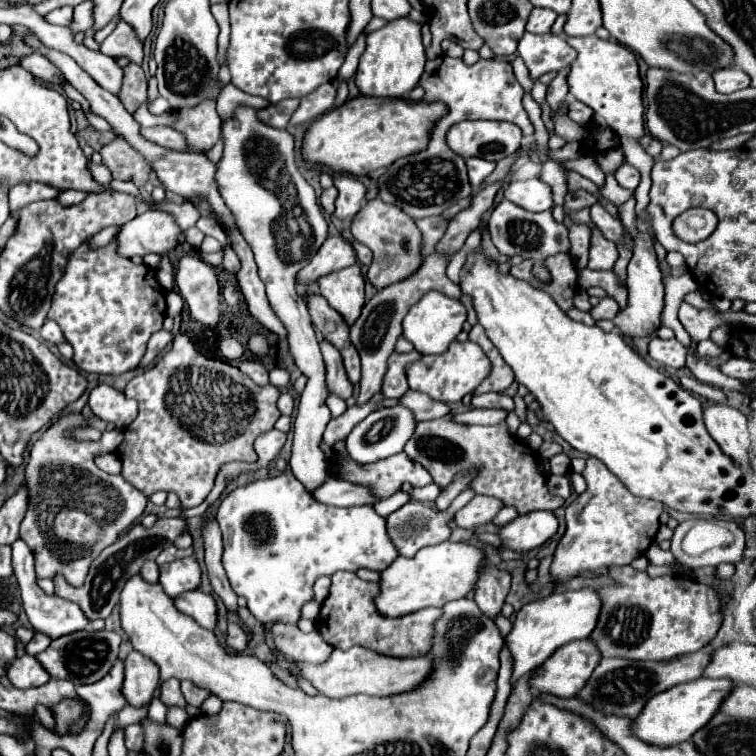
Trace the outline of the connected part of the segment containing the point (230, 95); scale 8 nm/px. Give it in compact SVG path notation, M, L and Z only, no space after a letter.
M227 83L217 99L217 113L221 119L225 119L225 115L233 113L233 107L237 107L237 103L251 103L251 107L261 109L261 103L267 103L261 97L253 97L241 89L237 89L233 83Z

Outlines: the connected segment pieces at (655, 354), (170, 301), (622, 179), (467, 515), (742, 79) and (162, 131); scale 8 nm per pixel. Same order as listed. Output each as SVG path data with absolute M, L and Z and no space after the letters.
M653 337L651 343L649 343L649 355L659 363L659 365L665 365L665 367L683 367L685 365L685 347L681 343L677 343L675 339L669 339L669 341L663 341L659 337Z
M171 291L171 293L167 295L167 313L169 313L169 317L179 317L181 309L183 309L183 301L181 301L179 293Z
M623 163L619 169L617 169L617 183L621 185L621 187L625 187L625 189L631 189L631 191L635 191L637 189L637 185L639 185L639 173L637 173L637 169L633 167L633 165L629 165L629 163Z
M475 495L463 509L457 511L455 523L463 529L475 529L479 525L489 523L501 507L503 507L503 503L497 501L497 499Z
M725 67L725 69L717 69L713 73L715 79L715 89L721 93L733 93L737 89L745 89L749 87L751 79L745 71L737 69L737 67Z
M151 125L151 127L141 127L141 135L147 139L147 141L153 141L161 147L167 147L167 149L185 149L185 137L177 131L171 129L171 125Z

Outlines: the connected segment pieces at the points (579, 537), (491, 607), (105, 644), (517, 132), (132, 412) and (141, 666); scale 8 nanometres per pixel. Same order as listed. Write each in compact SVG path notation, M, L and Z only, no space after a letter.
M587 459L583 477L587 481L587 491L567 507L567 529L553 553L549 571L553 585L565 583L585 571L605 575L609 567L629 565L635 557L641 557L649 549L659 529L663 503L635 497L599 459Z
M489 565L481 569L481 577L475 585L475 603L493 621L501 613L501 607L509 593L509 583L511 583L511 573L499 571L497 567L495 571L491 571Z
M105 629L103 631L75 631L59 639L53 639L51 645L37 655L37 659L49 671L51 677L69 679L71 683L75 683L75 687L79 687L85 683L95 683L109 673L109 669L117 661L119 645L121 645L121 637Z
M461 121L449 129L447 143L463 159L481 157L497 163L519 151L521 137L521 129L513 123Z
M97 385L89 393L91 411L103 421L113 423L117 429L125 429L137 417L137 401L127 399L111 385Z
M131 651L125 659L125 683L123 695L129 705L141 707L151 701L153 691L159 683L159 667L145 655Z

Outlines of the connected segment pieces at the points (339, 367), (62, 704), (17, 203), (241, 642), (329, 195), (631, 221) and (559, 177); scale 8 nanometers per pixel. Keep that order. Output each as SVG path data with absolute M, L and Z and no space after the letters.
M327 339L321 341L321 353L323 353L323 359L325 359L325 367L327 367L329 391L339 395L341 399L349 399L353 395L353 383L347 379L341 353Z
M63 699L59 701L51 713L53 713L53 719L55 719L55 733L57 735L67 735L69 733L69 727L73 723L77 723L85 711L85 701L83 699Z
M17 183L11 191L9 191L9 207L17 209L23 207L25 203L31 201L41 201L41 199L55 199L61 193L61 189L57 187L49 187L45 183Z
M229 623L229 633L227 633L227 645L233 649L233 651L243 651L247 647L247 631L237 625L237 623Z
M323 189L321 197L319 197L319 203L321 207L327 211L327 213L333 213L333 203L335 203L335 197L337 197L337 189Z
M633 197L621 205L618 209L621 221L623 225L628 229L632 239L634 239L637 235L637 228L635 223L635 205L636 200Z
M547 161L543 163L541 175L539 175L553 191L553 207L557 207L559 203L563 203L565 195L567 195L567 181L565 181L565 169L555 163L555 161Z

